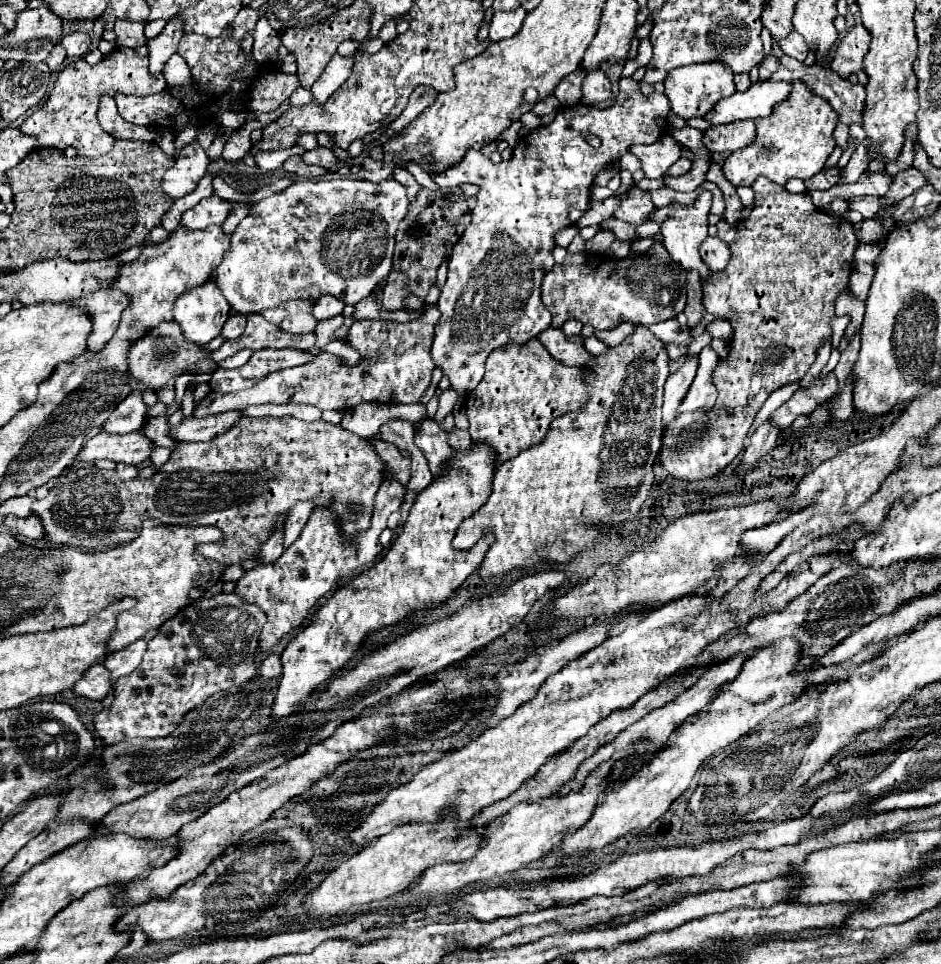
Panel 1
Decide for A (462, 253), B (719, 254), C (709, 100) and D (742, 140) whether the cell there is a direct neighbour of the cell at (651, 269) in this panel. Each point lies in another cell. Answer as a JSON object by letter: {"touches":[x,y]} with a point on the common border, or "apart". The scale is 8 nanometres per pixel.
{"A":{"touches":[541,298]},"B":"apart","C":"apart","D":"apart"}

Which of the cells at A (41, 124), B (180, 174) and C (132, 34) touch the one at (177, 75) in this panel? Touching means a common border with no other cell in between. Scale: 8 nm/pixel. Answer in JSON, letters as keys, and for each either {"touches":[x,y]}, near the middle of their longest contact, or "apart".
{"A":{"touches":[164,79]},"B":"apart","C":"apart"}

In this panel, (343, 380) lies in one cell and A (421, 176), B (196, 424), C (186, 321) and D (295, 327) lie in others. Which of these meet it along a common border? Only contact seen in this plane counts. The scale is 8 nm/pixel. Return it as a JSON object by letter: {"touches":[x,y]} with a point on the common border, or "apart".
{"A":"apart","B":{"touches":[216,414]},"C":"apart","D":"apart"}

